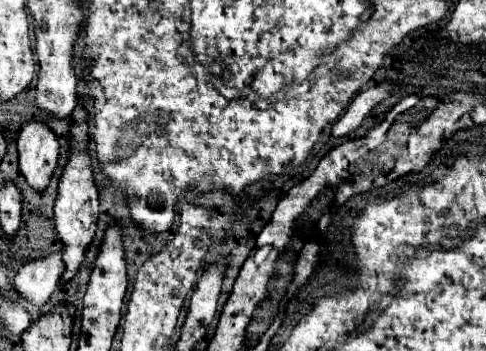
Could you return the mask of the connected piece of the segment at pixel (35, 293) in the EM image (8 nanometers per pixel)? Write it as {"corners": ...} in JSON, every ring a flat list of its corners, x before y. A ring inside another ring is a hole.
{"corners":[[60,249,40,259,28,259,14,277,14,287,26,297,28,303,32,303,34,307,42,307,56,291,62,273,64,261]]}

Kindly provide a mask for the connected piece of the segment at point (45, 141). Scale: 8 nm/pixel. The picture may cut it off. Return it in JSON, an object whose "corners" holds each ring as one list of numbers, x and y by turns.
{"corners":[[40,119,26,121,18,131,20,173,30,187,44,189,58,163,58,139,48,123]]}

